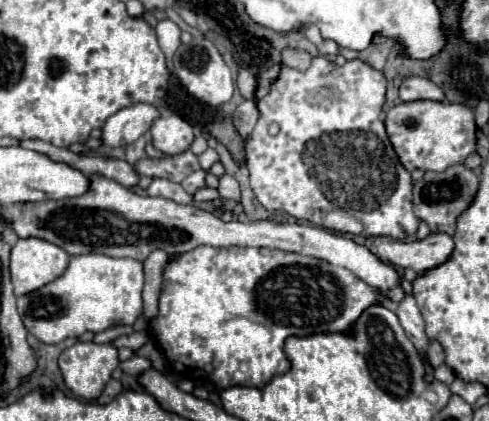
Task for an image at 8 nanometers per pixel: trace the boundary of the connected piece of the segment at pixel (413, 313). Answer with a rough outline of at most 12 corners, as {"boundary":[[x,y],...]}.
{"boundary":[[412,295],[396,307],[402,329],[424,361],[424,381],[434,381],[428,361],[428,335]]}

